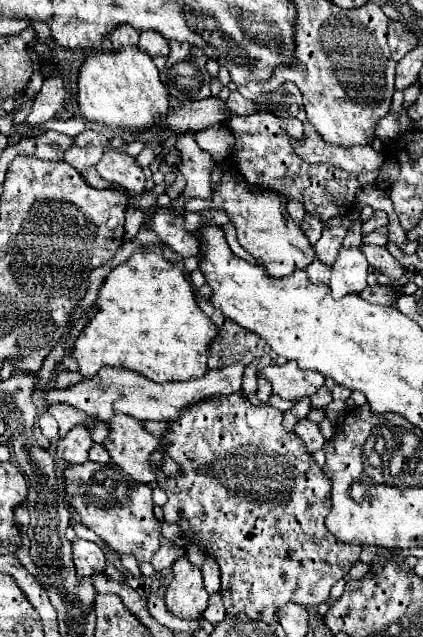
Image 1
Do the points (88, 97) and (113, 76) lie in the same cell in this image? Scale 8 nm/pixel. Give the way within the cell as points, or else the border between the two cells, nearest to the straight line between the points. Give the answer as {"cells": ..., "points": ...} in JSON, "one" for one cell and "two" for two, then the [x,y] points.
{"cells":"one","points":[[97,82]]}

